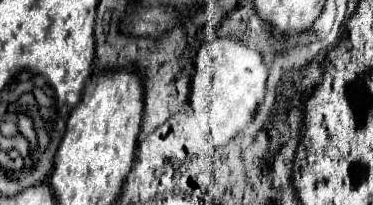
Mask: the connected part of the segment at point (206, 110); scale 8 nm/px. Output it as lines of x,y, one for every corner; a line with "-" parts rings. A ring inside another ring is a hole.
236,37
214,39
200,47
190,83
190,107
204,123
212,145
228,145
240,129
250,125
256,107
264,99
266,77
268,71
262,63
262,55

